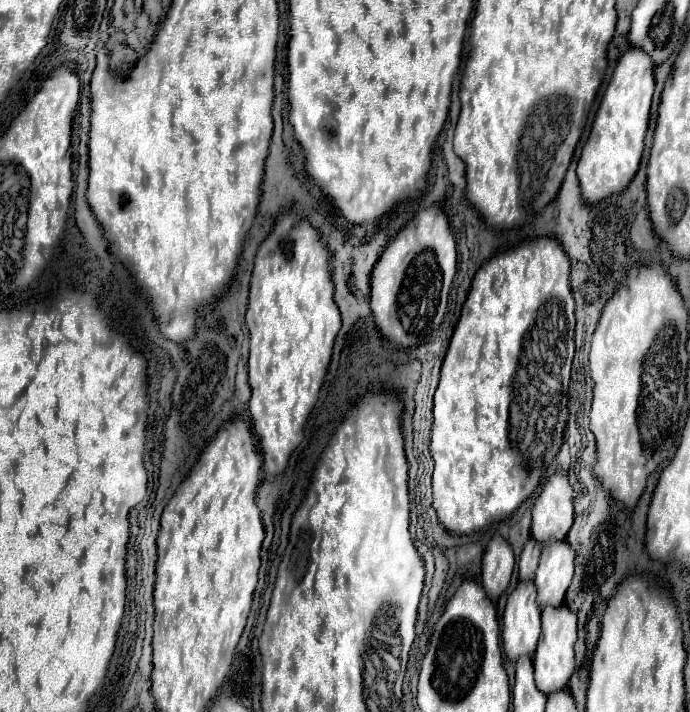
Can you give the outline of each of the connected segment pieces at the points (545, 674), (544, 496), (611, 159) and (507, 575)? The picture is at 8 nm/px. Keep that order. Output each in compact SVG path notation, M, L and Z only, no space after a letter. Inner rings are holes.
M546 606L542 610L542 636L538 642L538 650L534 654L534 678L536 678L538 690L546 696L568 688L568 680L574 674L574 666L576 666L574 642L578 638L576 622L578 622L576 614L566 606L560 606L560 608Z
M556 472L544 484L532 510L532 538L540 544L566 540L574 524L574 490L562 472Z
M636 48L624 52L604 92L592 132L588 136L586 146L582 148L582 156L576 168L582 196L588 204L598 204L602 198L620 194L622 190L628 188L630 180L634 178L644 154L644 138L650 120L652 94L654 94L652 58Z
M494 536L482 558L482 586L492 600L508 588L514 570L514 552L502 536Z

